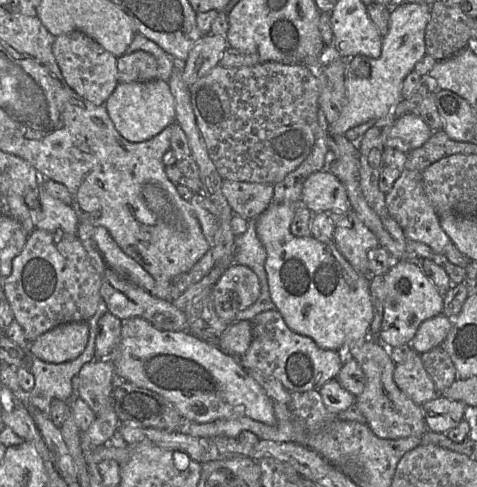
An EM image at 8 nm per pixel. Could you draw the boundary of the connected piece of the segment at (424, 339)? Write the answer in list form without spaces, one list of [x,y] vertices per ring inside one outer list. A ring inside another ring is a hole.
[[[444,314],[423,321],[411,340],[410,346],[419,354],[440,346],[450,332],[452,323],[453,319],[447,318]]]

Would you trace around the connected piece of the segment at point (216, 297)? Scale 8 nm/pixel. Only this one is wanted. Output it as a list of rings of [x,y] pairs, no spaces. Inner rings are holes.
[[[232,263],[212,290],[214,309],[227,324],[258,299],[261,286],[257,275],[247,266]]]

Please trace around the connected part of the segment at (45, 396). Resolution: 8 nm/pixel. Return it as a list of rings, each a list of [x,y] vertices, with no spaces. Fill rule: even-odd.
[[[100,302],[96,313],[88,320],[89,339],[84,352],[75,360],[54,364],[42,361],[33,356],[30,371],[35,377],[35,386],[30,395],[30,404],[43,413],[49,414],[51,402],[54,399],[70,400],[72,380],[81,368],[95,360],[95,342],[98,323],[104,314],[109,312],[106,302]]]

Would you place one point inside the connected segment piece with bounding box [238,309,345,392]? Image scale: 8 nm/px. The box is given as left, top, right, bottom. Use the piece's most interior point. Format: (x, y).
(295, 360)

